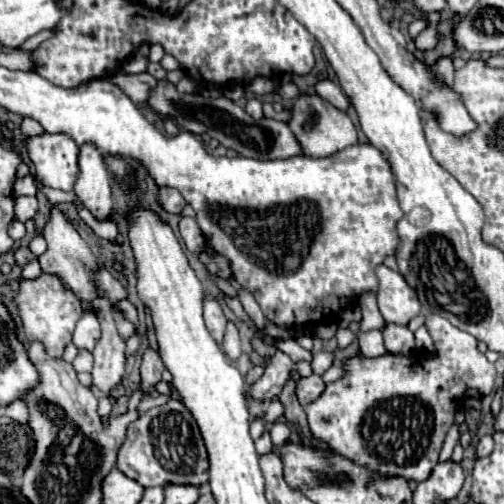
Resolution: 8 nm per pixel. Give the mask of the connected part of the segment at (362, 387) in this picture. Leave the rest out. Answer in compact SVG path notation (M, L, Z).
M432 313L426 317L426 327L434 341L434 353L386 353L374 359L358 353L348 357L342 363L344 375L338 381L328 383L324 393L304 407L306 417L310 417L308 427L316 439L328 443L336 453L380 475L382 479L404 477L406 481L424 481L438 463L442 443L448 429L454 425L454 415L460 409L466 391L476 389L476 393L484 397L494 389L496 367L486 359L484 353L478 351L476 339L470 333L460 331L448 319Z

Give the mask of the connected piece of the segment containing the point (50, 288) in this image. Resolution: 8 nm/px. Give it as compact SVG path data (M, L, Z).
M42 271L36 279L20 279L20 289L14 295L14 303L18 305L18 315L22 319L26 337L30 341L40 341L50 357L60 359L64 347L72 341L76 319L82 315L80 299L62 283L58 275Z

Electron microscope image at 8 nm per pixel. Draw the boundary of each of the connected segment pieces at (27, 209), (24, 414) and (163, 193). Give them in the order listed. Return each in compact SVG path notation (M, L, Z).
M16 197L14 199L14 217L18 221L28 221L28 219L34 219L38 211L38 199L36 197Z
M20 399L14 401L14 403L10 403L10 405L6 405L4 415L10 417L10 419L14 419L14 421L18 421L18 423L26 423L28 421L28 411L24 407L24 401L20 401Z
M160 187L160 197L158 199L160 199L162 207L168 213L180 213L182 207L186 205L186 201L182 199L182 195L176 189L172 189L172 187Z

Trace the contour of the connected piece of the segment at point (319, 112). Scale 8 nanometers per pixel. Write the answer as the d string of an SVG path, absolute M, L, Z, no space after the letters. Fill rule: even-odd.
M316 93L300 95L294 101L288 127L292 129L296 141L300 143L302 153L308 155L308 157L328 157L328 155L342 151L344 147L354 145L358 141L358 131L356 131L352 119L344 111L336 109L334 105L330 105L328 101L318 97Z

